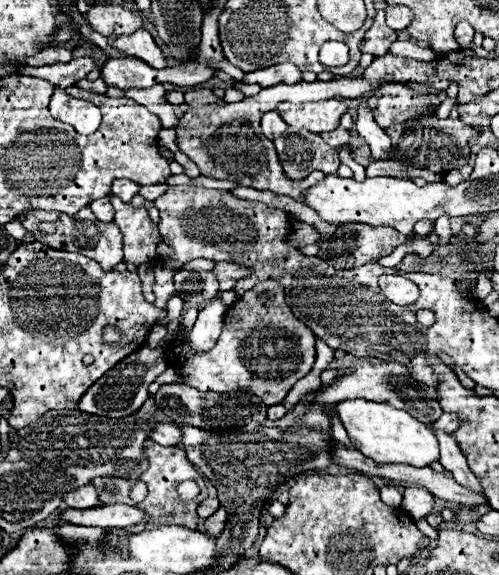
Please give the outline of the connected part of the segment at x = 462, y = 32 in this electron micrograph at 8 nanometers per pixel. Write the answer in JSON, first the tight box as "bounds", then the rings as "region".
{"bounds":[454,21,474,47],"region":[[[460,21],[460,23],[456,25],[456,29],[454,29],[454,37],[456,37],[456,41],[458,41],[462,47],[468,45],[468,43],[472,43],[472,37],[474,37],[472,25],[470,25],[468,21]]]}

